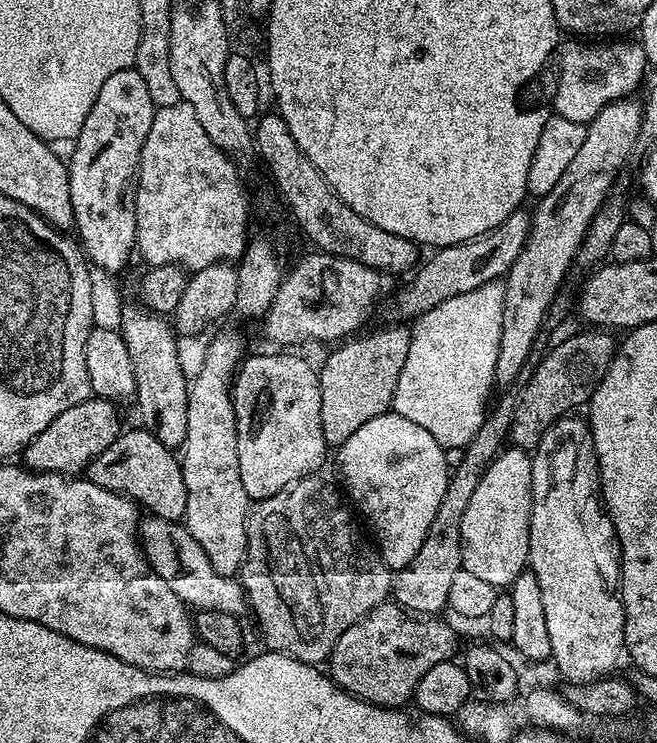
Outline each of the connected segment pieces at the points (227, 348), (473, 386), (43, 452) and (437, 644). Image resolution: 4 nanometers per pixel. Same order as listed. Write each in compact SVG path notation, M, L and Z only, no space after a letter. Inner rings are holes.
M224 332L208 344L200 373L188 385L186 438L179 453L182 478L186 482L186 510L183 525L202 546L210 566L218 574L235 577L248 554L250 501L238 470L238 434L232 401L232 381L245 359L244 340L236 332Z
M491 280L478 286L478 290L466 290L466 294L446 298L444 302L434 306L434 310L416 317L411 325L410 350L406 354L402 374L398 374L398 386L394 390L391 411L422 426L422 430L427 430L446 450L467 448L474 434L478 434L478 426L482 426L484 421L490 404L488 395L494 389L496 378L503 305L503 283Z
M89 398L62 410L42 434L38 434L24 447L23 467L33 472L62 472L80 474L88 463L95 461L110 447L122 431L120 412L111 400ZM24 459L24 460L23 460Z
M385 602L374 606L370 614L363 616L332 648L332 654L326 661L327 675L331 676L332 683L365 700L368 704L379 704L382 708L400 708L409 703L415 693L418 682L422 682L422 674L430 670L430 666L438 666L438 662L453 659L456 652L456 632L447 624L444 618L417 618L409 614L395 602Z

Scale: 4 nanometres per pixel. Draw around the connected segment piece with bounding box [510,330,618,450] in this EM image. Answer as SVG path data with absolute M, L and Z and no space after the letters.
M588 330L592 332L577 331L575 336L566 338L566 342L561 344L553 343L552 349L543 353L543 360L534 370L533 378L530 379L520 396L517 398L517 406L514 410L514 420L510 431L510 440L517 448L525 450L535 450L542 442L546 430L554 426L554 422L561 420L563 416L569 415L576 407L587 405L592 399L594 390L602 382L602 378L612 365L612 359L616 357L618 340L611 331L608 330Z

